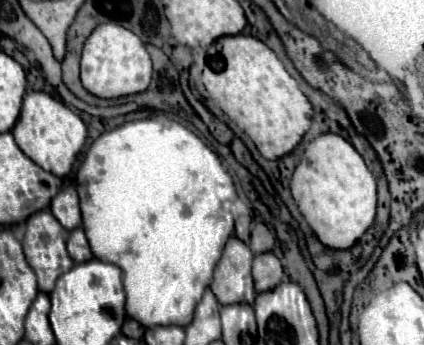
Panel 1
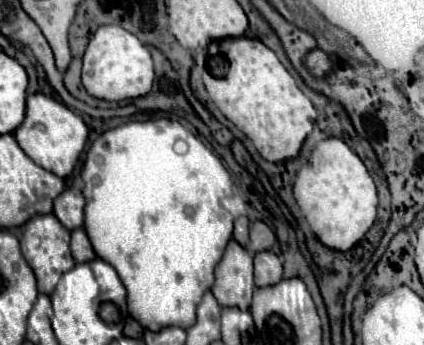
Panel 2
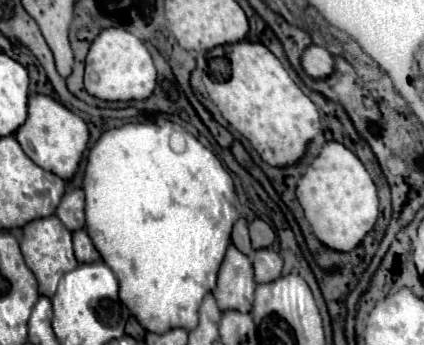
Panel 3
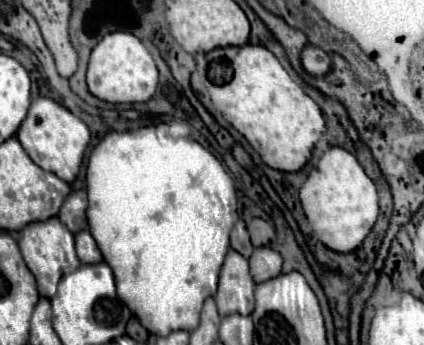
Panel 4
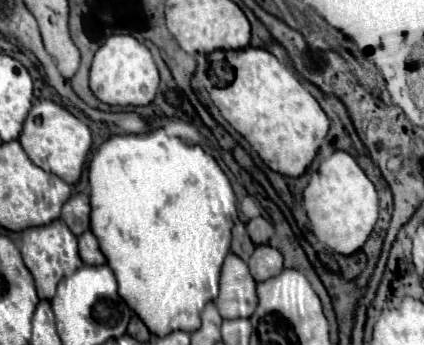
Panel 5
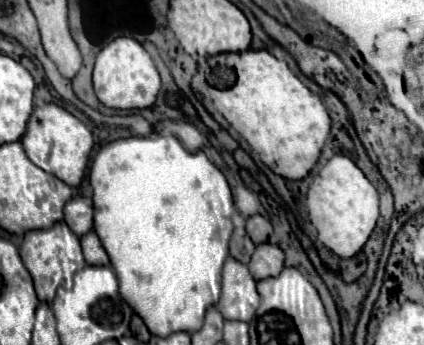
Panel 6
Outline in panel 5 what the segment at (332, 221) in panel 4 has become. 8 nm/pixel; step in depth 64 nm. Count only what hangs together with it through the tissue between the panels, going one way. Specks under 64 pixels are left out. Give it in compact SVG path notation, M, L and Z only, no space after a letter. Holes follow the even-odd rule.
M338 150L320 164L316 174L312 174L312 180L304 190L304 208L316 238L332 252L350 256L364 246L378 220L378 194L356 160Z

